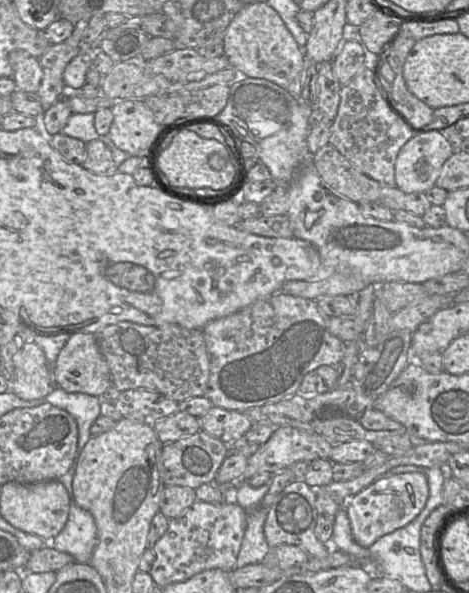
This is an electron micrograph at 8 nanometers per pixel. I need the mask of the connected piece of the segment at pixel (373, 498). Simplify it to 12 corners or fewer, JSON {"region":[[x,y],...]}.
{"region":[[420,472],[384,475],[344,506],[369,547],[402,528],[429,497]]}

